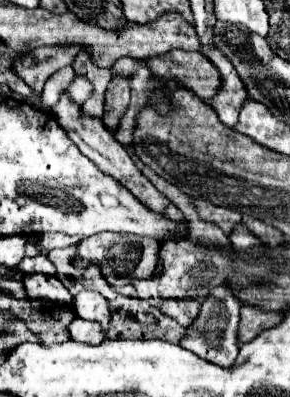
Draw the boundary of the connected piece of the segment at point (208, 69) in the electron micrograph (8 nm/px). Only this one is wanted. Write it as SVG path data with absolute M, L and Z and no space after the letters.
M171 50L149 58L149 70L153 74L165 74L165 78L185 78L185 88L193 90L203 100L211 100L223 84L213 62L201 52Z

